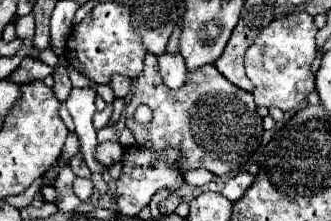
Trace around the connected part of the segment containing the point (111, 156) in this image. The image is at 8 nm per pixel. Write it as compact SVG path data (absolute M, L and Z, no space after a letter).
M104 142L104 144L96 146L94 158L102 166L112 166L112 164L118 164L122 160L122 154L124 154L124 146L122 144L118 144L118 142Z

